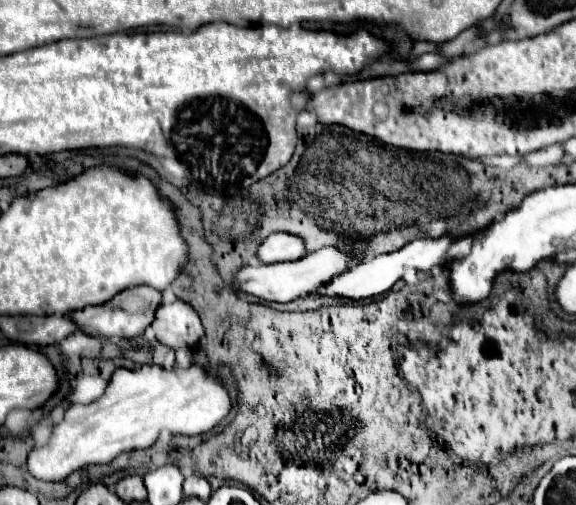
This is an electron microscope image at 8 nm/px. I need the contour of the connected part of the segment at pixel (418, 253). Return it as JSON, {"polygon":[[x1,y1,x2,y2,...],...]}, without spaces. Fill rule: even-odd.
{"polygon":[[450,236,438,238,438,240,432,240,432,238,414,240,414,242,406,244,402,250,396,250,394,254,382,254,382,256,376,256,376,258,364,260,362,264,346,270,344,274,338,274,338,276,332,278,328,284,324,284,322,288,318,288,316,294,334,296,334,298,352,300,352,302,380,296,380,294,388,292,398,280,402,280,402,276,404,276,404,272,406,272,408,268,422,270,422,272,432,270,436,264,440,264,440,262,444,260,444,254,448,252,448,248,450,248,454,242,456,242,456,238,450,238]]}

